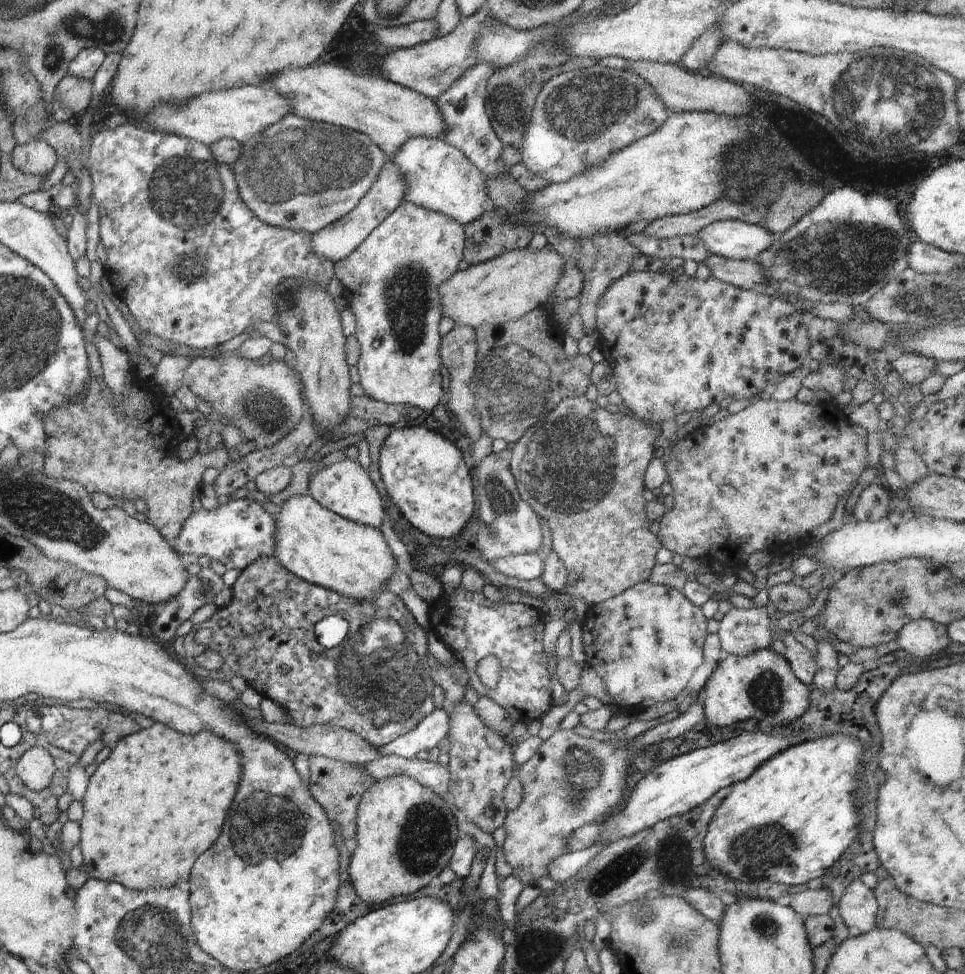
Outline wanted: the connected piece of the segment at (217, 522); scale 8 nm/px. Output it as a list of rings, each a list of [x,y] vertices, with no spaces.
[[[221,500],[214,510],[201,509],[194,512],[182,526],[176,538],[176,554],[180,558],[194,554],[198,557],[208,556],[210,560],[221,562],[227,570],[244,570],[258,558],[273,556],[276,551],[276,522],[261,504],[243,500]]]

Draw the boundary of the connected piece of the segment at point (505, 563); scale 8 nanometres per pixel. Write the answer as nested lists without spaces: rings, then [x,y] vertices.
[[[537,553],[510,554],[504,558],[494,558],[486,562],[496,571],[520,580],[532,580],[544,574],[543,560]]]

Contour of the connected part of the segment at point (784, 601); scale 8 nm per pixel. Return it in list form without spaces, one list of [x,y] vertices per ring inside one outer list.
[[[793,582],[772,586],[769,593],[769,600],[776,606],[775,609],[785,615],[804,611],[814,600],[811,594]]]

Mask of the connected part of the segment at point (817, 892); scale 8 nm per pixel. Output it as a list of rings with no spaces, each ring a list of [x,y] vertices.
[[[822,888],[794,894],[786,905],[804,918],[808,918],[828,914],[835,903],[832,892],[828,888]]]

